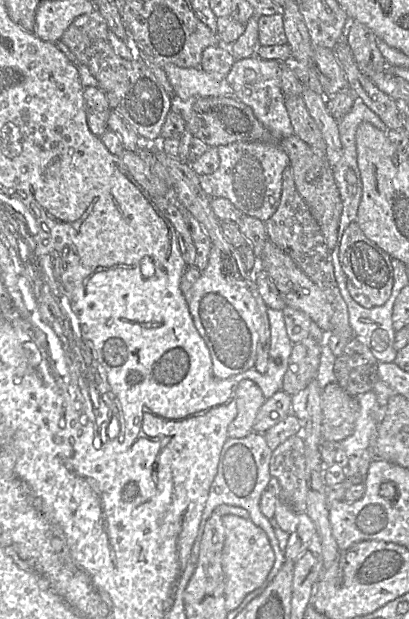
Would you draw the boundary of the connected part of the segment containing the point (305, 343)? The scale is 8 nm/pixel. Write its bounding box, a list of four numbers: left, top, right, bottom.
[282,337,321,396]

